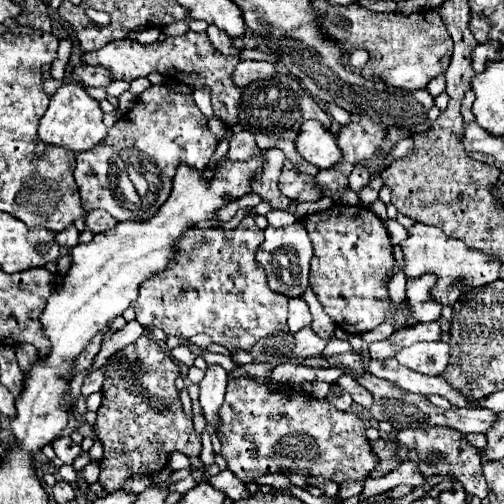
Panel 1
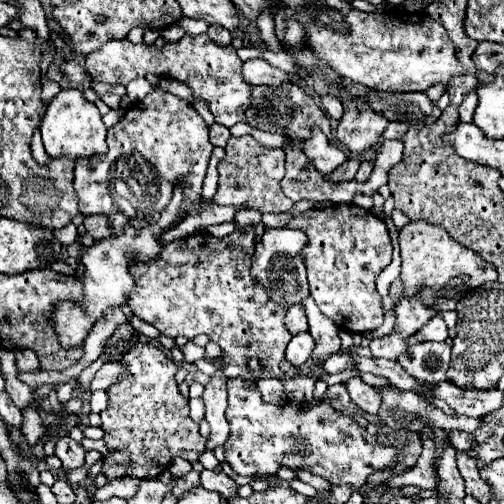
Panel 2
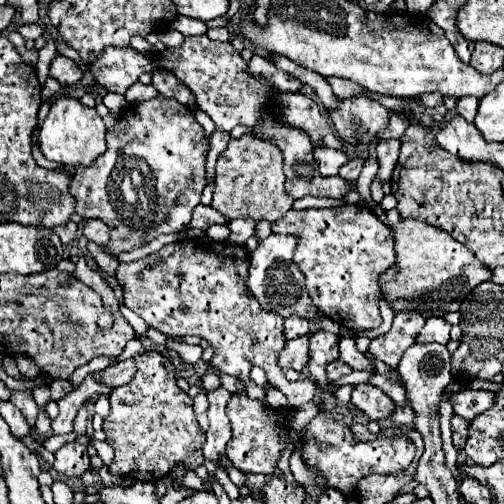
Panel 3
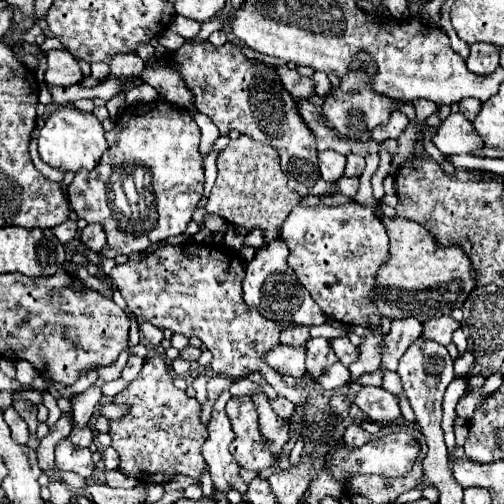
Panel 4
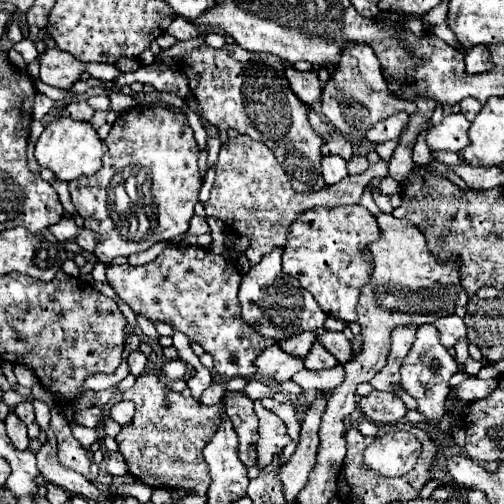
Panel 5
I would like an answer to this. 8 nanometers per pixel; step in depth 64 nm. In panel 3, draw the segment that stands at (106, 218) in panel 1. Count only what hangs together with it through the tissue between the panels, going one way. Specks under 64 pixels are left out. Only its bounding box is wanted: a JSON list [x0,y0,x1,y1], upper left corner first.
[82,220,108,246]

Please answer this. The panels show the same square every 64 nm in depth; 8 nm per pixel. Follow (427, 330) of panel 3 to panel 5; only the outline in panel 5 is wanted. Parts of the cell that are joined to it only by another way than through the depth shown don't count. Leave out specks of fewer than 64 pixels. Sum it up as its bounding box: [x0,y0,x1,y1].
[434,314,466,348]

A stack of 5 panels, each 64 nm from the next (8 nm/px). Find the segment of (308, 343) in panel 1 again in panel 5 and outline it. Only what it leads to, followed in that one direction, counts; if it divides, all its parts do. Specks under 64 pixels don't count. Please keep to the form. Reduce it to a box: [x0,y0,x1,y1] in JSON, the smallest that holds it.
[256,346,304,384]

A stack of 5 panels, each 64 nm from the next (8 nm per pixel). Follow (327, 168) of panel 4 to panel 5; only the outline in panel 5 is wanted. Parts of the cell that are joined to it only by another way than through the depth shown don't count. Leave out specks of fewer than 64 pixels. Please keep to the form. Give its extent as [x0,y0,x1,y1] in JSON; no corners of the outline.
[322,156,348,186]

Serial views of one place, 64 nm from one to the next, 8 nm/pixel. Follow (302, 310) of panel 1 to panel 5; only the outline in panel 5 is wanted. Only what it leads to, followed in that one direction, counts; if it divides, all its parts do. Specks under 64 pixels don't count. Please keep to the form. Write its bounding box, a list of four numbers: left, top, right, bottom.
[280,332,316,360]

